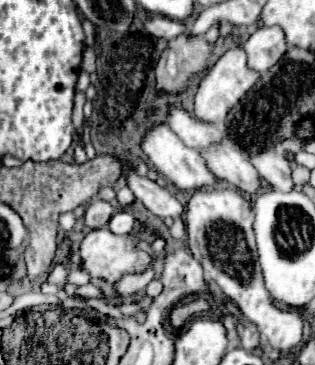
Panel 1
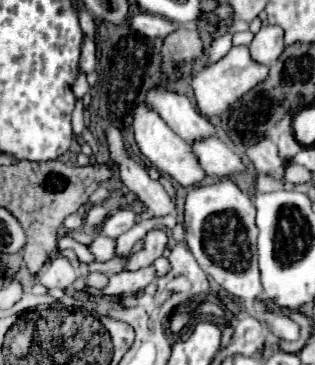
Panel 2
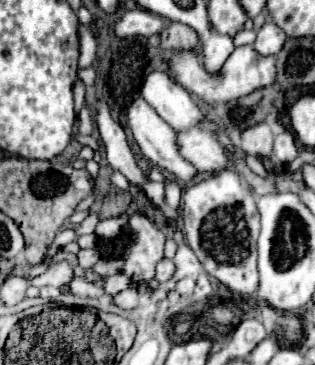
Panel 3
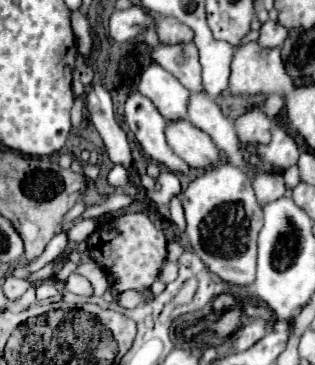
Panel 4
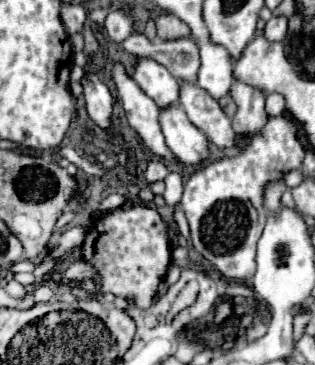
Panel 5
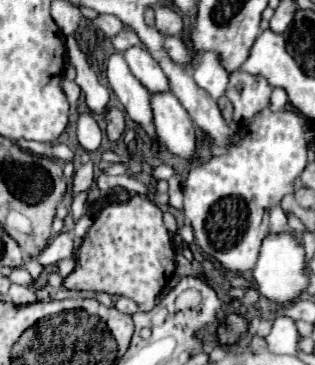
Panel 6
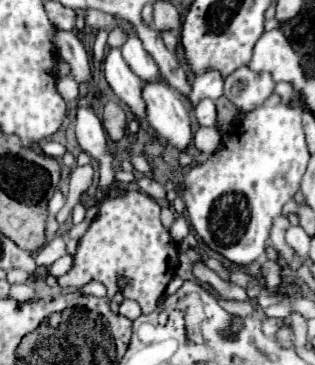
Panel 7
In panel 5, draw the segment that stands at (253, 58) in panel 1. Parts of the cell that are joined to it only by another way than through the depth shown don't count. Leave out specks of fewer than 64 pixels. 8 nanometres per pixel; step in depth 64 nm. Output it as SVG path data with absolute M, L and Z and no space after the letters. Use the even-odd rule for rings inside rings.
M272 16L266 22L264 34L268 40L284 40L286 32L288 32L288 18L286 16Z

